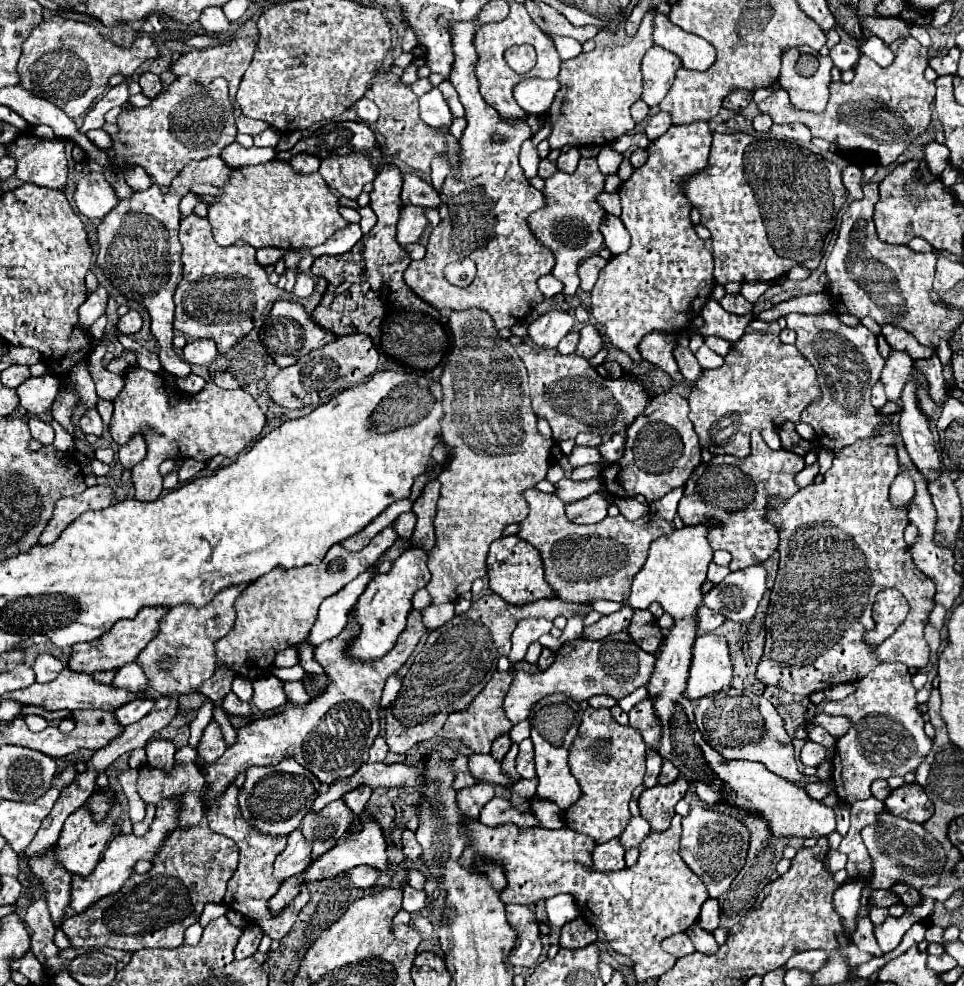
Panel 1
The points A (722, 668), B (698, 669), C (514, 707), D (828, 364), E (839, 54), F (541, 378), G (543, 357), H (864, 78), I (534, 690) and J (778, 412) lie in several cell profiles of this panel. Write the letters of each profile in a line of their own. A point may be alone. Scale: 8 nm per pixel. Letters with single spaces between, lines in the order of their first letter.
A B
C I
D
E
F G
H
J

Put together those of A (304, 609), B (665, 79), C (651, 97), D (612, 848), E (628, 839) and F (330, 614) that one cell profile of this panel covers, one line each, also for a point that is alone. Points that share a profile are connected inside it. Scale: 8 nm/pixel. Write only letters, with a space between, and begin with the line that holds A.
A
B C
D
E
F

